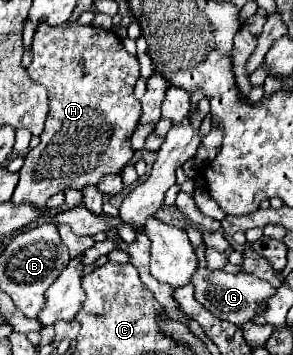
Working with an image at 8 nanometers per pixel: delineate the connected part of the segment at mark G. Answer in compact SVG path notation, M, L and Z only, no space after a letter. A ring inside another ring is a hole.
M198 268L198 272L192 276L192 284L196 290L196 298L200 300L200 304L210 310L214 316L218 316L220 320L228 320L236 326L242 326L246 322L252 322L258 314L258 306L262 306L264 310L268 308L268 298L272 294L276 294L276 288L266 282L260 280L256 276L250 274L228 274L224 270L208 270L208 268Z

